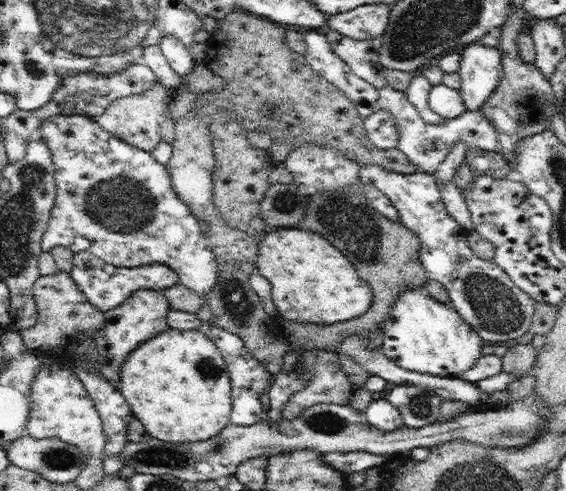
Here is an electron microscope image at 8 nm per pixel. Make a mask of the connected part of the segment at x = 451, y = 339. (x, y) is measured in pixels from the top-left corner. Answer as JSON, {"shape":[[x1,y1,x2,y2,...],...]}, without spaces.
{"shape":[[419,287,419,290,401,292,401,296,393,303,391,314,385,318,385,322,381,322,379,334,383,339,379,350,385,357,389,357,389,361,393,361,402,369,430,373,439,377,457,378,462,373,471,370,471,367,475,366,477,360,482,357,481,349,485,345,485,341,481,340,472,328,469,328,451,303,439,303,424,287]]}

